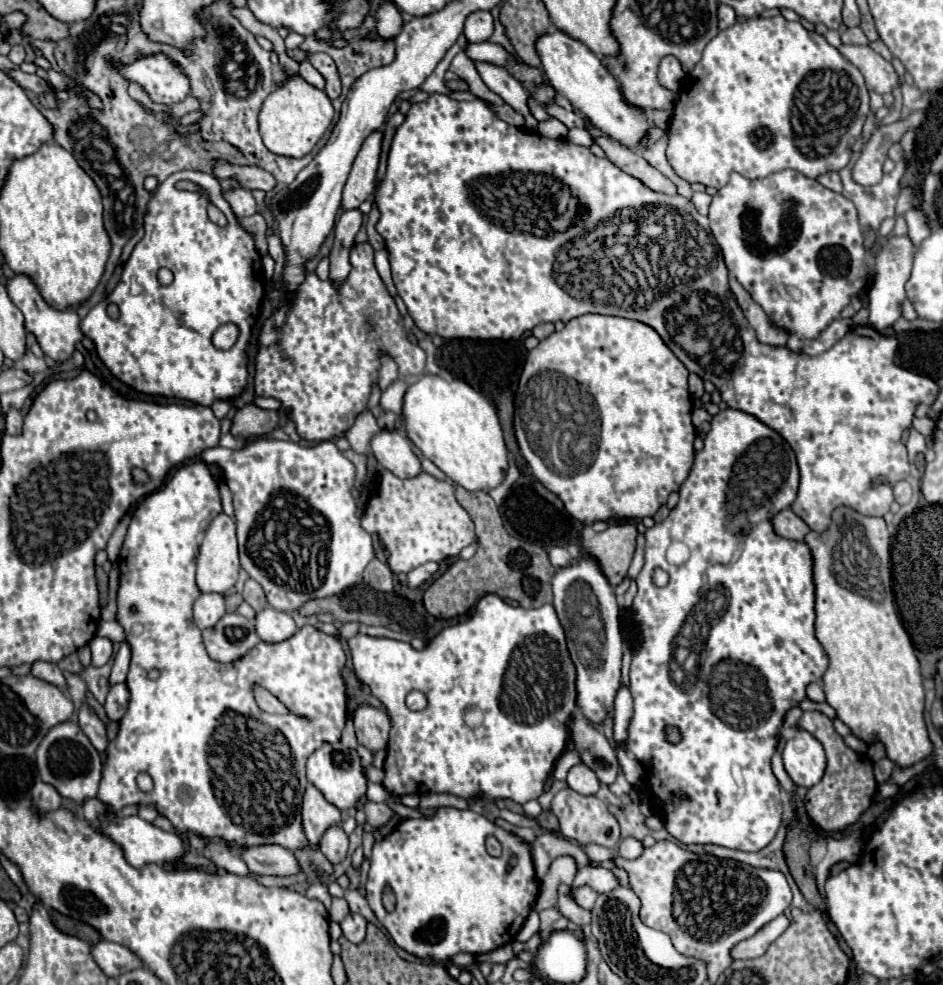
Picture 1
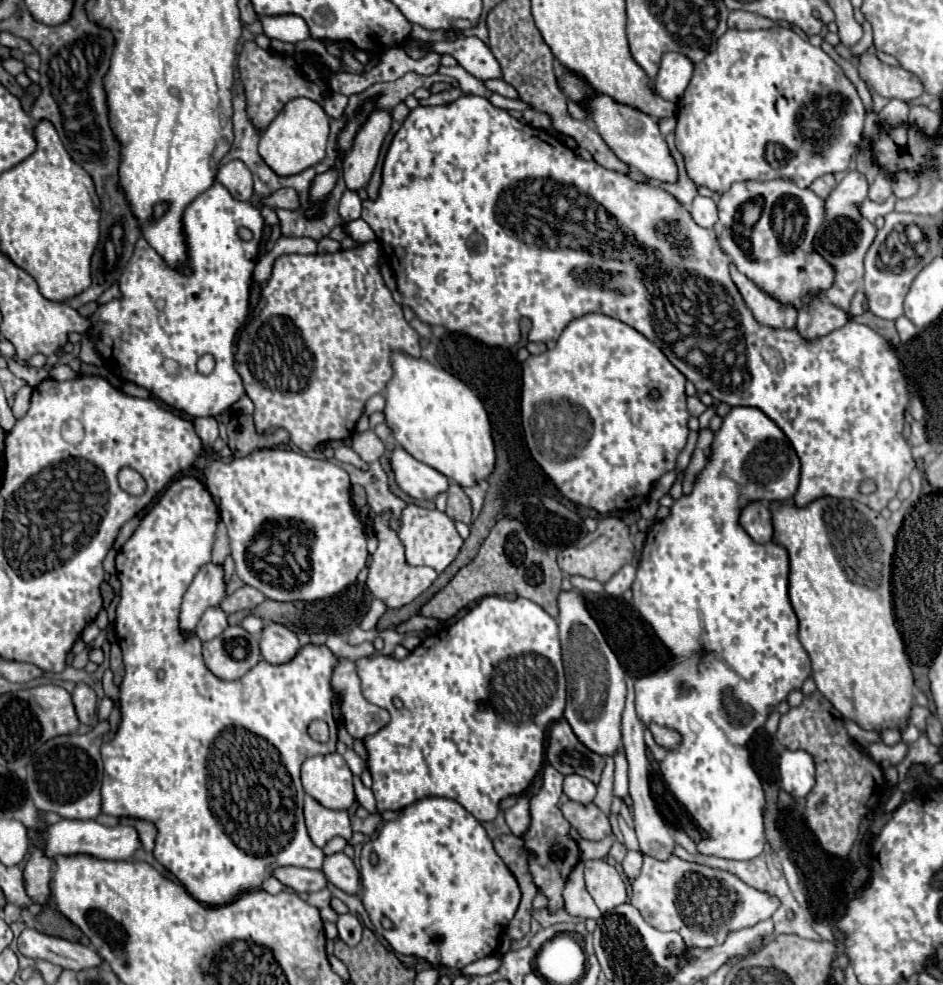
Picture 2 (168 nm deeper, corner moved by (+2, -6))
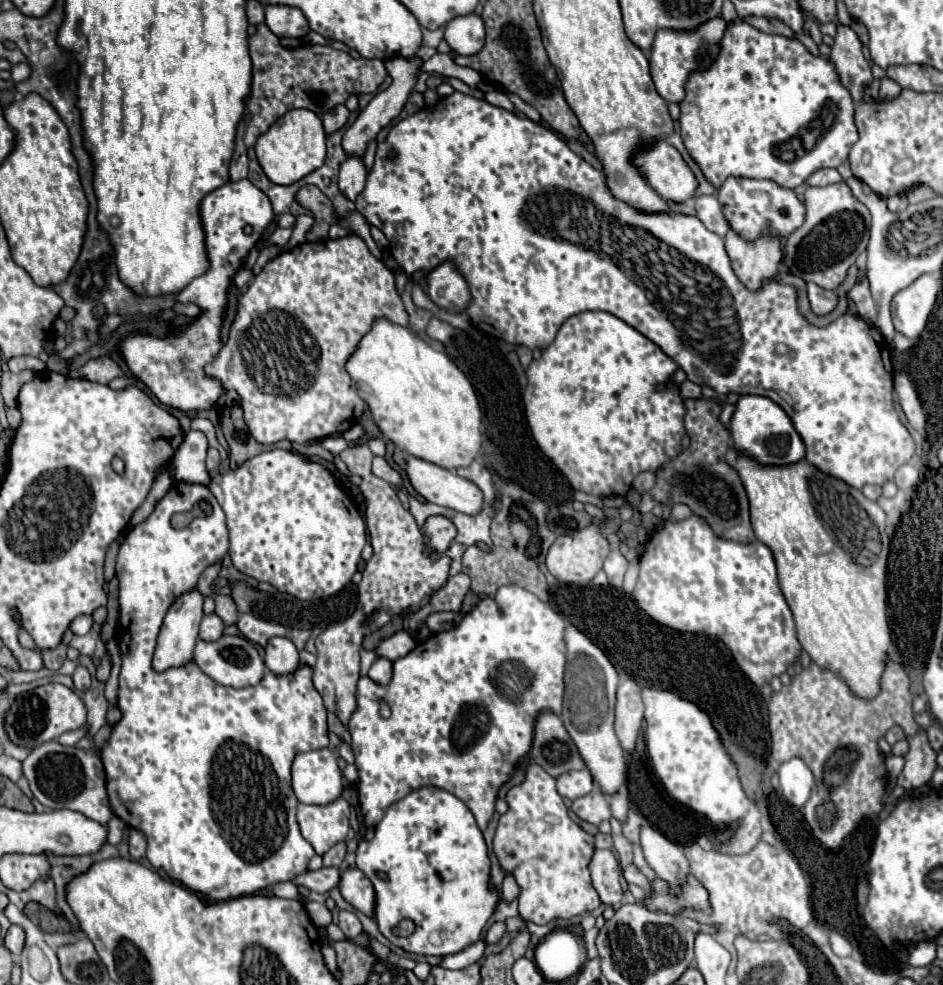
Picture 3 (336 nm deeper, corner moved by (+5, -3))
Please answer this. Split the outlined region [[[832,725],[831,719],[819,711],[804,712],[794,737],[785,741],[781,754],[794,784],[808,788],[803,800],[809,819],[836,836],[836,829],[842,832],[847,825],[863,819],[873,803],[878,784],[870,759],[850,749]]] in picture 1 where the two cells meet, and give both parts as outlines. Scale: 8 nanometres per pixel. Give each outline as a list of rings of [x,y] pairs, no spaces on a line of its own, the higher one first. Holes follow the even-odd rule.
[[[819,711],[804,712],[797,727],[816,737],[824,747],[827,758],[827,770],[816,785],[809,787],[803,797],[805,812],[822,830],[836,836],[836,829],[842,832],[847,825],[855,824],[866,815],[877,791],[877,780],[873,772],[873,763],[866,755],[850,749],[843,737],[832,726],[832,721]]]
[[[796,729],[794,737],[785,741],[781,754],[784,768],[798,788],[816,785],[827,770],[822,743],[804,729]]]

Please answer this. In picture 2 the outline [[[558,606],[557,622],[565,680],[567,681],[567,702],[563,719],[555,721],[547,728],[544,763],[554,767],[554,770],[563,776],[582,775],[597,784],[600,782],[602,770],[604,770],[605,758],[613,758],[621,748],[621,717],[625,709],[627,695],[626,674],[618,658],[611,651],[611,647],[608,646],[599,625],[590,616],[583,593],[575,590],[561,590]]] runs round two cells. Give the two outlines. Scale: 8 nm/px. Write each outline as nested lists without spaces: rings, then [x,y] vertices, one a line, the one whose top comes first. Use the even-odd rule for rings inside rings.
[[[561,590],[558,606],[559,639],[567,681],[563,718],[587,749],[602,758],[613,758],[621,748],[621,717],[627,695],[626,674],[599,625],[590,616],[583,593]]]
[[[563,718],[547,728],[544,763],[563,776],[582,775],[597,784],[604,770],[605,758],[587,749]]]

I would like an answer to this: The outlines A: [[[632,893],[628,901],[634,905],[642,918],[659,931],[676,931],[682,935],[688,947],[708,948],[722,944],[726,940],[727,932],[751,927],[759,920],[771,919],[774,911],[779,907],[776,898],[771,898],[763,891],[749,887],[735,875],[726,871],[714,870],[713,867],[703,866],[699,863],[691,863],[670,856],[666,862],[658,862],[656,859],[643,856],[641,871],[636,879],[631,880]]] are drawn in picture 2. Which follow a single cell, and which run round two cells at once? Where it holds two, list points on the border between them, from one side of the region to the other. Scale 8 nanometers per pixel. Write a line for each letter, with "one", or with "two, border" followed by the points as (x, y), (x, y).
A: one

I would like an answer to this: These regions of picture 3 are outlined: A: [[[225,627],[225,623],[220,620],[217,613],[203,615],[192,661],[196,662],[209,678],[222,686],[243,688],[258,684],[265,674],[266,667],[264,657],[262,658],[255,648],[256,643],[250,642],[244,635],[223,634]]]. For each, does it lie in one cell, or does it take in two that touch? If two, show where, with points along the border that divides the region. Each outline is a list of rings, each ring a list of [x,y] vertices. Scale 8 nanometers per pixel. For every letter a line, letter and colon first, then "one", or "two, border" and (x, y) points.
A: two, border (223, 634), (213, 641), (198, 639)

